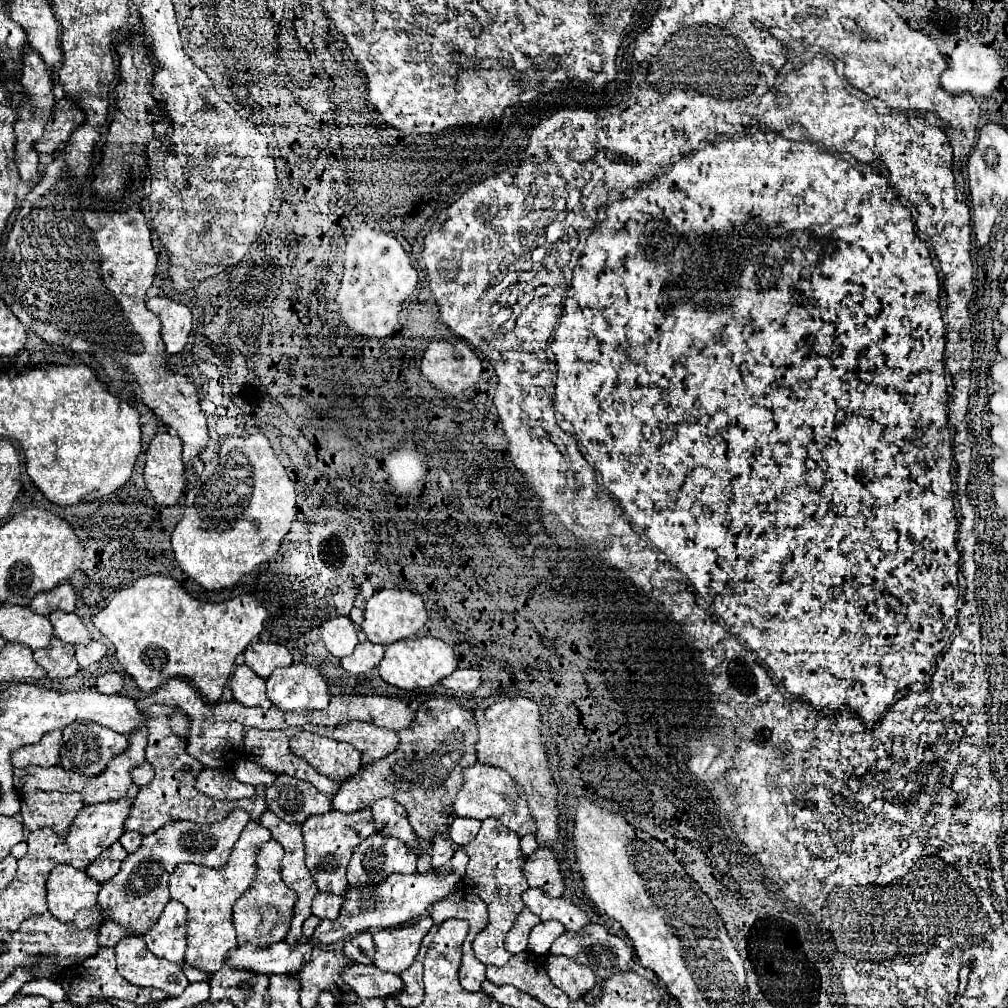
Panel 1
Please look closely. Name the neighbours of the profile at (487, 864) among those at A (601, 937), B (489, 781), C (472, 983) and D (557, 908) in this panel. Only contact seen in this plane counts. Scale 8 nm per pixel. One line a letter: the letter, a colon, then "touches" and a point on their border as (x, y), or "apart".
A: apart
B: touches (503, 824)
C: touches (478, 960)
D: touches (522, 898)

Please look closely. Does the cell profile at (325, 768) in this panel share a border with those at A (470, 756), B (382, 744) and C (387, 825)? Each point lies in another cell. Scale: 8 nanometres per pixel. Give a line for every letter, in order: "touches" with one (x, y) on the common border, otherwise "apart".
A: touches (353, 775)
B: touches (359, 753)
C: apart

